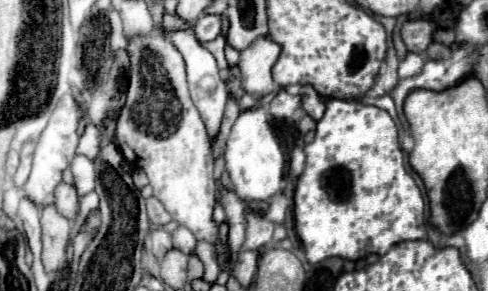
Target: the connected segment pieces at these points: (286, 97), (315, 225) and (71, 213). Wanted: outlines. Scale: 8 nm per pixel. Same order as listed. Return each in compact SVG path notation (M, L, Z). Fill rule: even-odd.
M280 91L270 103L270 113L276 119L288 119L298 107L300 107L300 97L292 97L290 93Z
M330 99L326 103L326 113L316 125L314 141L304 147L306 167L298 177L294 191L294 219L296 233L302 241L306 259L310 263L320 263L328 257L342 257L346 261L364 259L366 253L388 253L392 245L408 239L424 239L426 237L426 221L424 221L424 199L414 179L408 175L404 167L404 155L398 143L398 129L392 117L374 105L364 105L360 101L342 101ZM328 169L346 169L350 173L350 197L339 201L331 197L329 190L322 185L322 175Z
M60 183L54 191L54 203L58 207L58 211L62 215L66 215L68 219L76 217L78 211L78 197L76 197L76 189L68 183Z

